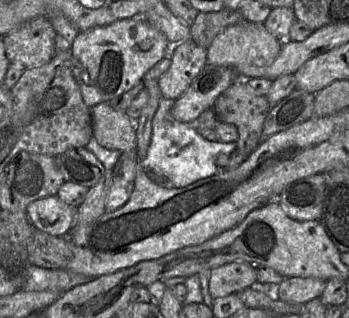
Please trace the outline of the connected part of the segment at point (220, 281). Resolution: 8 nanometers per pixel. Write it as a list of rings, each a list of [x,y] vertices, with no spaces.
[[[234,262],[209,271],[209,293],[213,300],[238,293],[256,283],[254,266]]]

